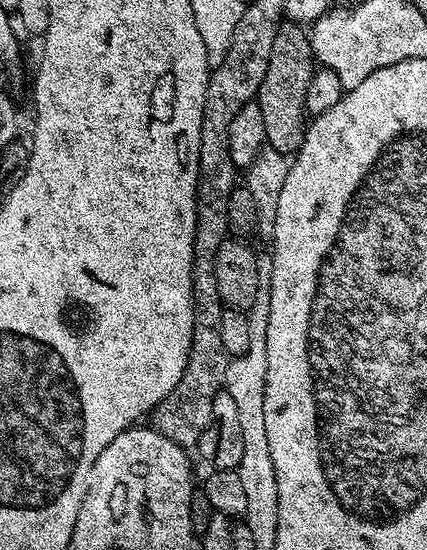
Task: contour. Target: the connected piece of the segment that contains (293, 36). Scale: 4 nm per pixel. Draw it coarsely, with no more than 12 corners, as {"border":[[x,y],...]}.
{"border":[[281,22],[255,100],[266,144],[297,154],[315,60],[302,24]]}

